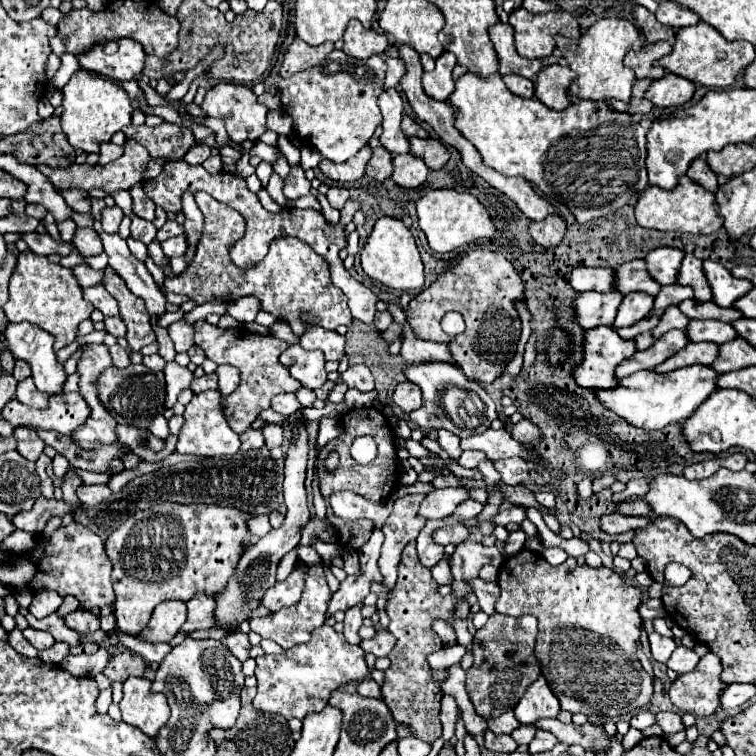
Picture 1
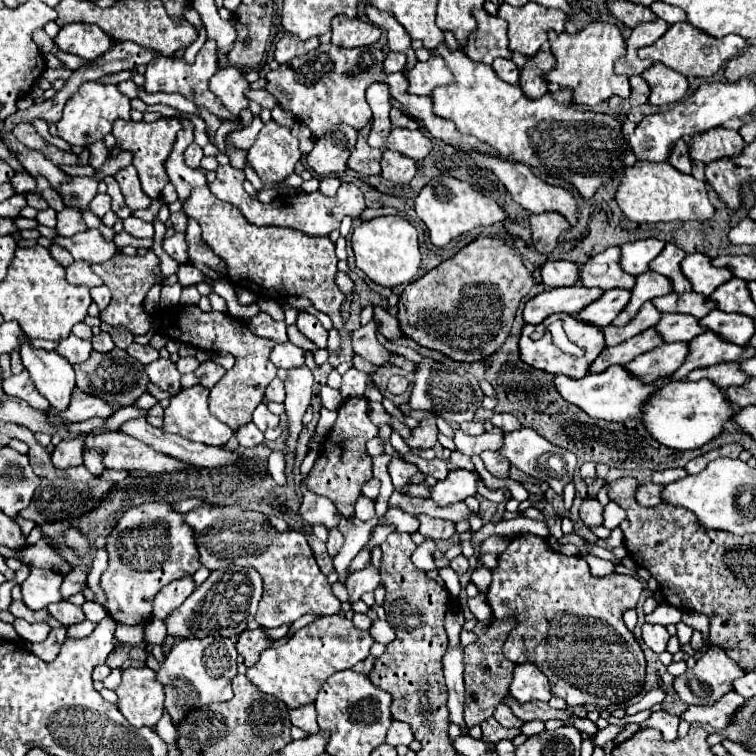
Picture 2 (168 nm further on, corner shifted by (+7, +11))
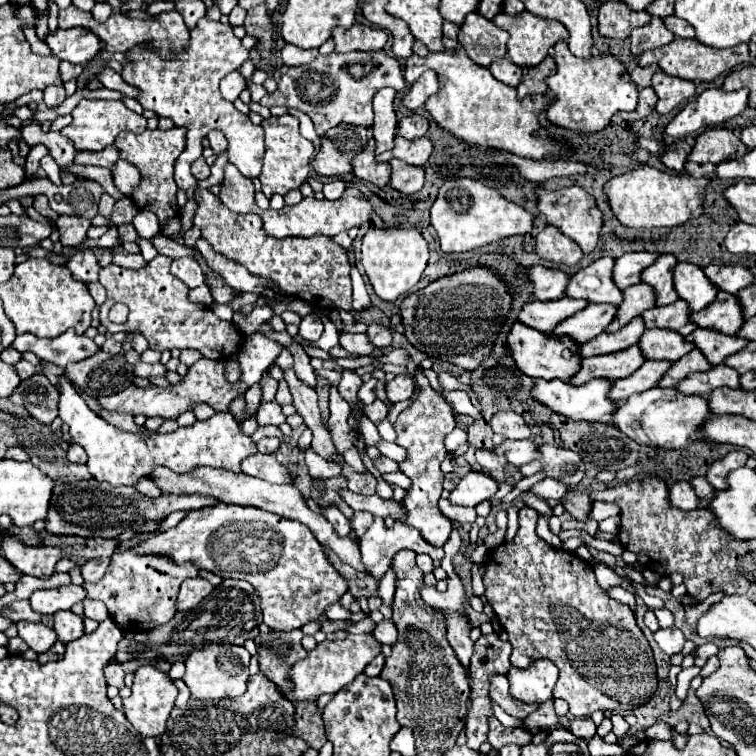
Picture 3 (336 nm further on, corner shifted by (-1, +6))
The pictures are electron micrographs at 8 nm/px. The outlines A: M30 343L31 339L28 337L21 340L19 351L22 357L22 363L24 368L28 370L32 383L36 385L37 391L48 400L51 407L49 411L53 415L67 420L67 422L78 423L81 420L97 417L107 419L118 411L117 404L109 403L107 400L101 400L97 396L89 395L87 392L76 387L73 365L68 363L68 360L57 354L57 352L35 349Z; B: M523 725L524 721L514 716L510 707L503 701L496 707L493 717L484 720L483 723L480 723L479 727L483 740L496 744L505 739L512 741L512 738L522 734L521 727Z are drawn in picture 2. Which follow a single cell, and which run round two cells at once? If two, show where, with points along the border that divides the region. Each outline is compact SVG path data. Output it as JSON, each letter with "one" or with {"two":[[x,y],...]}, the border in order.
{"A":{"two":[[75,386],[71,391],[67,407],[63,411],[57,411],[51,407]]},"B":{"two":[[492,717],[506,727],[520,728]]}}

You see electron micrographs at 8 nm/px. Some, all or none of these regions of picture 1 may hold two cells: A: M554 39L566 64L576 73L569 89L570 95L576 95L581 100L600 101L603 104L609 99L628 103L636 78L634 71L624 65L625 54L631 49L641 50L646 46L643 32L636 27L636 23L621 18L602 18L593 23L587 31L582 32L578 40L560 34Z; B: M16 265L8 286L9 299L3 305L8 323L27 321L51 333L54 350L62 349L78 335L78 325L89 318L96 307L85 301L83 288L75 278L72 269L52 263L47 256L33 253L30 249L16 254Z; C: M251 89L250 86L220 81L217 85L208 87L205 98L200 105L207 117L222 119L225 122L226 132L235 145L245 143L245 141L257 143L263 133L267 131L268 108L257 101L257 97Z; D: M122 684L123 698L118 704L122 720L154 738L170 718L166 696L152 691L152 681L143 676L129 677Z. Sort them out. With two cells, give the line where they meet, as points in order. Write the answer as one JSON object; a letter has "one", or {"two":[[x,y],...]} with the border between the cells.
{"A":"one","B":"one","C":"one","D":"one"}

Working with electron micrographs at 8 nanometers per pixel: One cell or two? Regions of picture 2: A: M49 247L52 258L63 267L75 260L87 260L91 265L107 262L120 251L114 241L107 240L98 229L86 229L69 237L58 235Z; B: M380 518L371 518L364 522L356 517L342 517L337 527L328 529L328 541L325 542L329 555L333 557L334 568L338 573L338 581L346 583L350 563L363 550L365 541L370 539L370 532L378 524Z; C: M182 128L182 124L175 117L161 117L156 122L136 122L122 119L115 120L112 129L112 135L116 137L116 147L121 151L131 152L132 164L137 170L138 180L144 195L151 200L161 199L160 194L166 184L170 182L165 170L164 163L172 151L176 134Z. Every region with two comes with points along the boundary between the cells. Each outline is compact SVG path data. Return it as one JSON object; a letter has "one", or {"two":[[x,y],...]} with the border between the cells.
{"A":{"two":[[53,243],[55,242],[63,247],[74,260]]},"B":{"two":[[338,527],[338,530],[343,535],[343,542],[332,556]]},"C":"one"}

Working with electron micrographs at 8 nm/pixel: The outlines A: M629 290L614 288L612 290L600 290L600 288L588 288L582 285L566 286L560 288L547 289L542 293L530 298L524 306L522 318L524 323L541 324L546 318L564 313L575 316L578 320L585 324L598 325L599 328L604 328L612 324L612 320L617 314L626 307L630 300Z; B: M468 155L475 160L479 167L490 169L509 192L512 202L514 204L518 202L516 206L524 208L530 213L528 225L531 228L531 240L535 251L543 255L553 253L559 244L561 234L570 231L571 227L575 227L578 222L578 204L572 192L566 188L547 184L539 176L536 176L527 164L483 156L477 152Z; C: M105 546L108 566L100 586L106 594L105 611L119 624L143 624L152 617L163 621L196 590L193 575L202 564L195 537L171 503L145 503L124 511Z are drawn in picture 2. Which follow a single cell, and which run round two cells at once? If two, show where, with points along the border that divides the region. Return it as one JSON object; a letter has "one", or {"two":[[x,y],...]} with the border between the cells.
{"A":{"two":[[604,291],[597,298],[582,307],[575,315]]},"B":{"two":[[530,214],[543,211],[557,211],[571,226]]},"C":{"two":[[192,576],[184,575],[172,579],[155,594],[152,601],[153,616]]}}

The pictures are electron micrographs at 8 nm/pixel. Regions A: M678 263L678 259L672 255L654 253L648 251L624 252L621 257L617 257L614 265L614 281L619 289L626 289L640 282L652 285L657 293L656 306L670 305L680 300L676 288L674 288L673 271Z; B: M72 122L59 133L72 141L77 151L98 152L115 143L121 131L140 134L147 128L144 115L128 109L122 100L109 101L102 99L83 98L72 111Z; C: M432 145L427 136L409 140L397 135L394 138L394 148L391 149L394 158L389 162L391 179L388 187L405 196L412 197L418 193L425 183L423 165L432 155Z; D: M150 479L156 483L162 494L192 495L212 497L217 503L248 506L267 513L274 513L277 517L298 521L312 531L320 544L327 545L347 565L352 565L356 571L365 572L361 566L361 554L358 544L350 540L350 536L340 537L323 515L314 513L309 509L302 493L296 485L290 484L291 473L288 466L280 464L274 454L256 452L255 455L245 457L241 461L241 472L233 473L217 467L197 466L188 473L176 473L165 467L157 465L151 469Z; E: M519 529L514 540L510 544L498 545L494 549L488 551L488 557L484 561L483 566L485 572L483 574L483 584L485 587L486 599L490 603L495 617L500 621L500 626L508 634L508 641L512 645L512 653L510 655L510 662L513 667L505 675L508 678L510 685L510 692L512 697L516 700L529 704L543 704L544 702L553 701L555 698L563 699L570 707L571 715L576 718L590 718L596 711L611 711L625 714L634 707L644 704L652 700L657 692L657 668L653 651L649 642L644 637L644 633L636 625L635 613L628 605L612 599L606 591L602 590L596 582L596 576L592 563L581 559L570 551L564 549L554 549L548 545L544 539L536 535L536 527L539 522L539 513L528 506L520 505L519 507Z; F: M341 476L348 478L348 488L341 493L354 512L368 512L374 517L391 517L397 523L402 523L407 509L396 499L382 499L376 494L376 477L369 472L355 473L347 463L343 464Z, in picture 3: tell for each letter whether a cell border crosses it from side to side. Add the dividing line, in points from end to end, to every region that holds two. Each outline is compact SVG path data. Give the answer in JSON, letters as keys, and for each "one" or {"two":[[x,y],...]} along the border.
{"A":{"two":[[661,254],[641,273],[641,281]]},"B":"one","C":{"two":[[394,158],[399,158],[408,164],[422,166]]},"D":{"two":[[241,472],[270,482],[289,484]]},"E":{"two":[[513,667],[523,668],[533,660],[547,658],[558,669],[552,689],[555,697]]},"F":{"two":[[347,488],[359,494],[375,494]]}}

